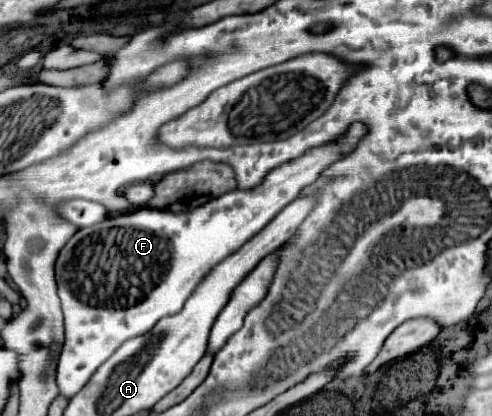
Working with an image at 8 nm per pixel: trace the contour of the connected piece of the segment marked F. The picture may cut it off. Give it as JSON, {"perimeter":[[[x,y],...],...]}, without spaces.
{"perimeter":[[[353,123],[331,145],[309,149],[309,153],[269,171],[261,185],[245,191],[233,189],[185,213],[143,207],[79,229],[55,263],[65,315],[65,343],[57,363],[59,393],[71,399],[127,339],[147,333],[161,317],[179,313],[213,265],[257,235],[331,163],[349,155],[361,137],[365,137],[365,127]]]}

